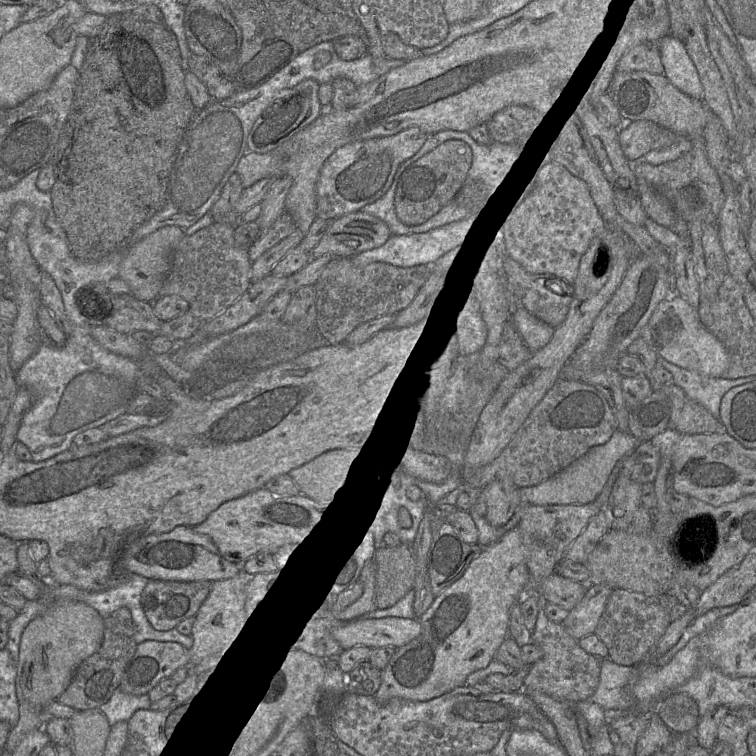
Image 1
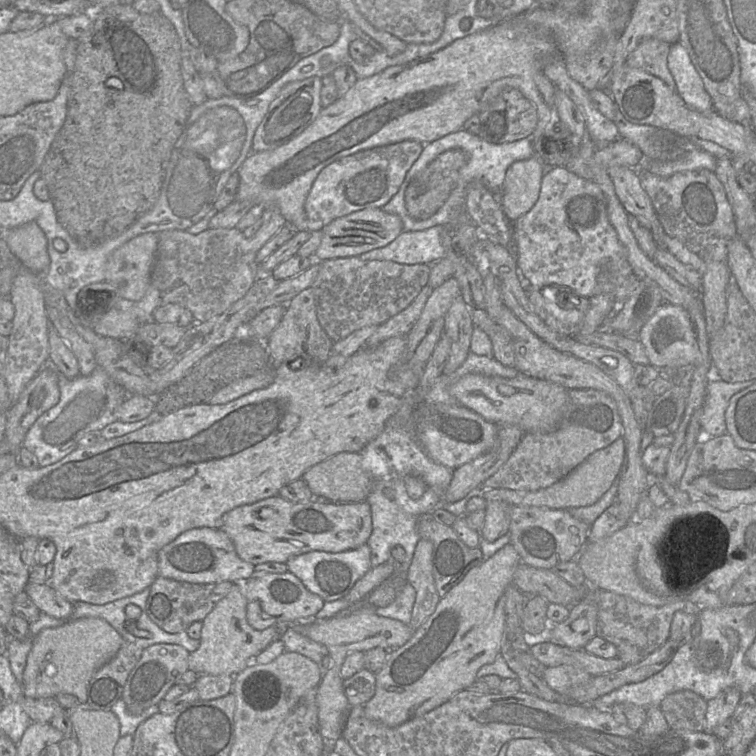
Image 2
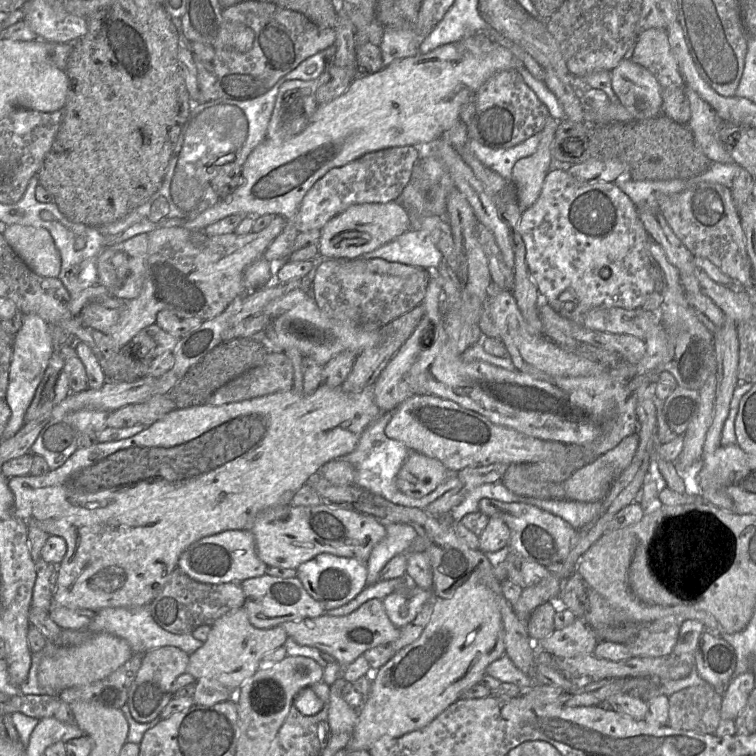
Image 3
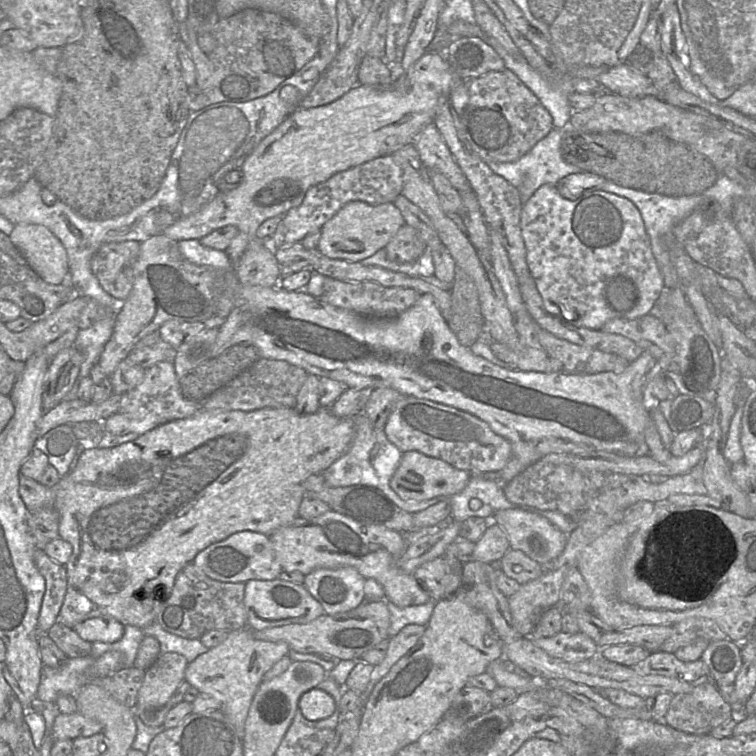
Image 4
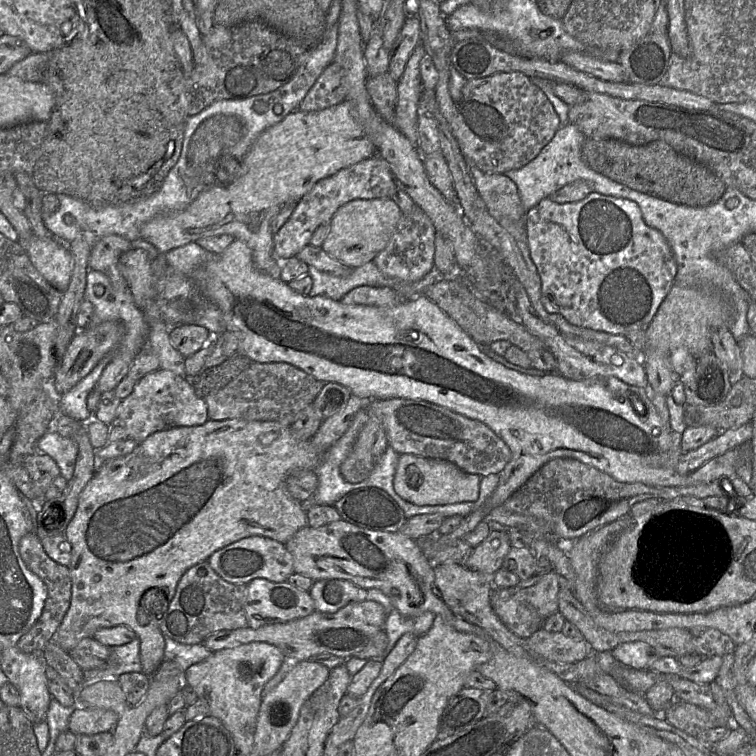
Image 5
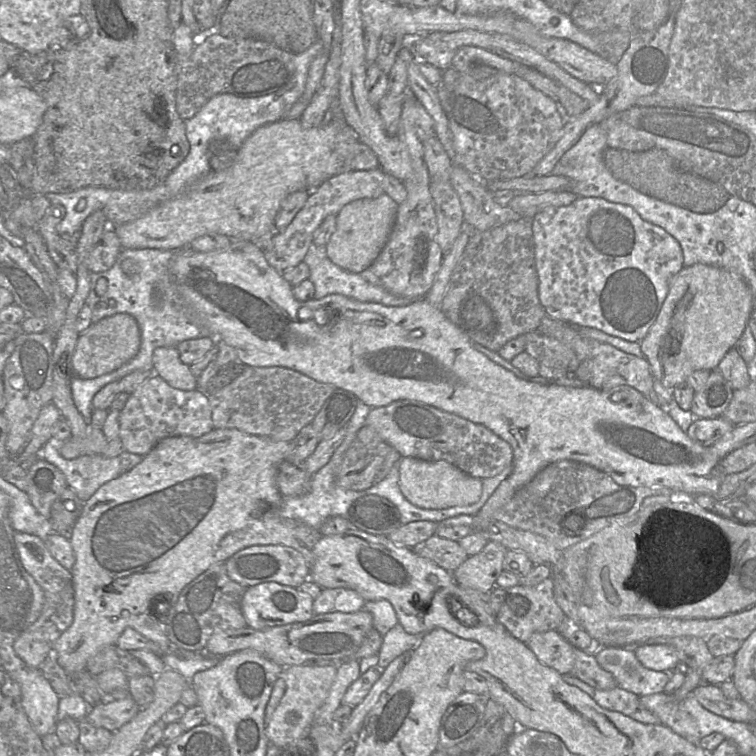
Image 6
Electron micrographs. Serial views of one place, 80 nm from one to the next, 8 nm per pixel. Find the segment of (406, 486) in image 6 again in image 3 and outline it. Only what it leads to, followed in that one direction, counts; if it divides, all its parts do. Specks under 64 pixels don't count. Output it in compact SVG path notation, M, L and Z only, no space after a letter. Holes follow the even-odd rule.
M412 451L396 477L396 487L406 496L422 498L444 483L452 473L435 459Z

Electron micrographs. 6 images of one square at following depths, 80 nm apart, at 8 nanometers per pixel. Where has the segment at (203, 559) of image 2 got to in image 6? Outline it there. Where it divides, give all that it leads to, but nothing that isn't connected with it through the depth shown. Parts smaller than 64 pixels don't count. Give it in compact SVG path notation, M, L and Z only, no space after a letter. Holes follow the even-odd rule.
M254 545L243 548L228 558L225 567L229 577L246 588L264 582L277 582L298 588L310 580L310 564L292 547L285 545Z

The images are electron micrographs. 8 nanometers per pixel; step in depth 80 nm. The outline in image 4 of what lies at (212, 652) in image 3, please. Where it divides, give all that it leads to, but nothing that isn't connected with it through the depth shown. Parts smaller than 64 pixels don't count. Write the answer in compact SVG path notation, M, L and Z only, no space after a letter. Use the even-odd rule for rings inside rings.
M244 627L230 631L223 642L188 663L184 680L199 693L209 694L219 702L219 709L242 740L249 708L264 674L288 655L289 650L287 643L258 640L248 627Z

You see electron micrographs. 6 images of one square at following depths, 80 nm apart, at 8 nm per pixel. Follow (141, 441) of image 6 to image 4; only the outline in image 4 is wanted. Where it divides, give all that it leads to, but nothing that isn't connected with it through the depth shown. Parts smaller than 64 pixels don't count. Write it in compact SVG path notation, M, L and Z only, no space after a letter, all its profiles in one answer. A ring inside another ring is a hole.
M161 361L146 369L142 381L122 395L119 412L128 417L130 432L140 436L167 422L189 418L200 409L199 403L183 397L173 364L169 361Z

